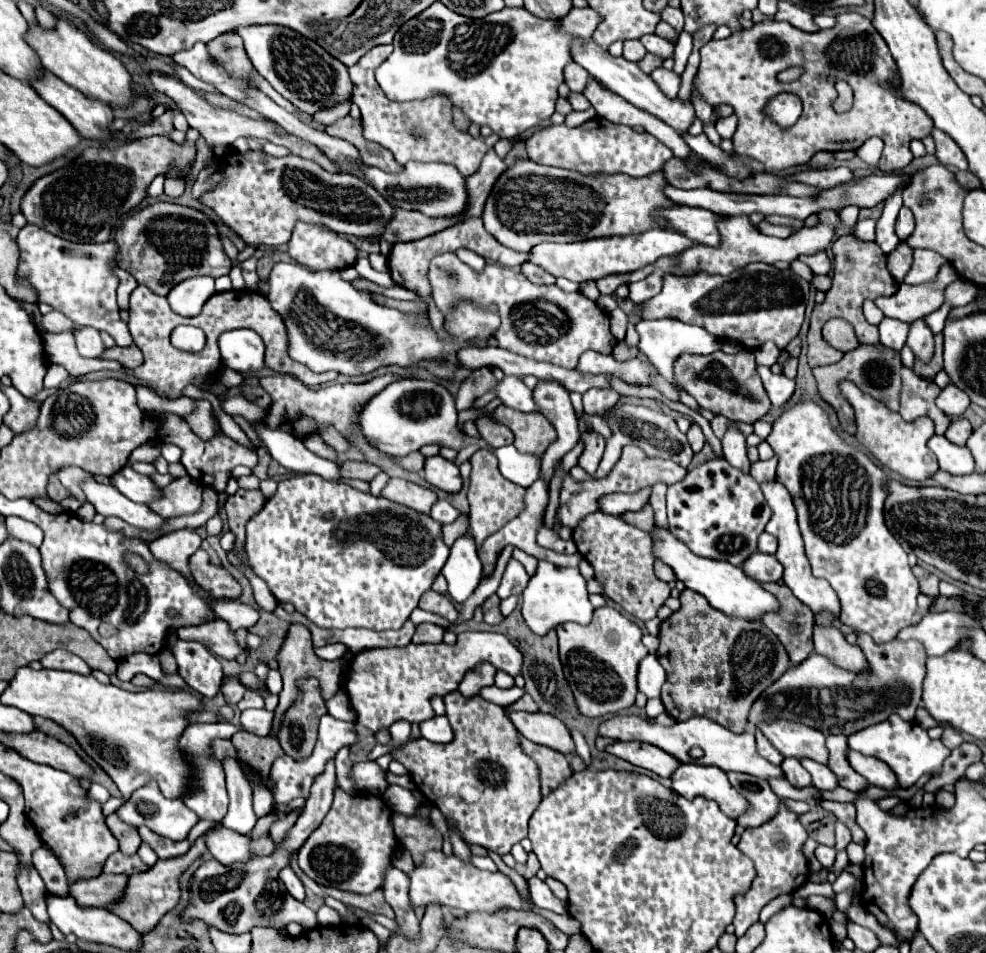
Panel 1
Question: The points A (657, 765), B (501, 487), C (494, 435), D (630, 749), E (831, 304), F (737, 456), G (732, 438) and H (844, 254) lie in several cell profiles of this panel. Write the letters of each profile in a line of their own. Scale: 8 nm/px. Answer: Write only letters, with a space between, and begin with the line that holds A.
A D
B
C
E H
F G

